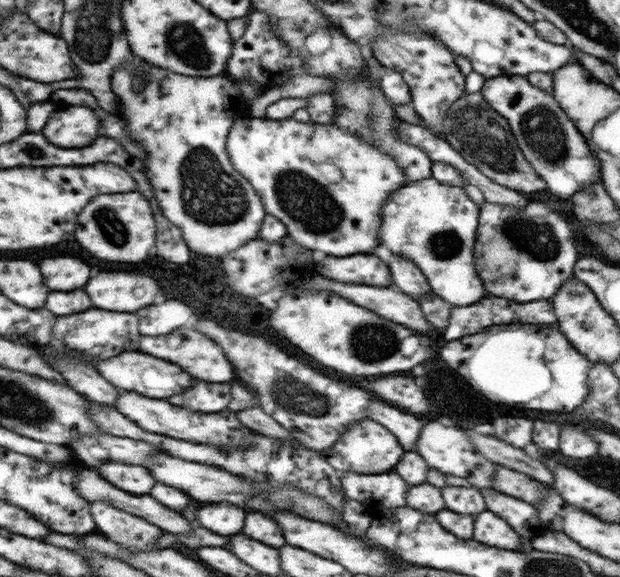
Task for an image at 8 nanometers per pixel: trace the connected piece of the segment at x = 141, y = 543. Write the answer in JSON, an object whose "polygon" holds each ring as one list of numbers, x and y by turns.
{"polygon":[[95,502,93,512,95,512,95,520,99,520,99,530,105,532,107,539,131,551,157,549,157,544,153,540,159,539,159,536,165,532,143,518,109,506,107,502]]}

